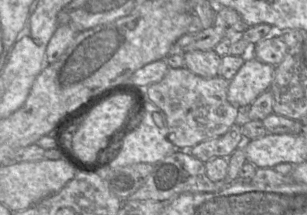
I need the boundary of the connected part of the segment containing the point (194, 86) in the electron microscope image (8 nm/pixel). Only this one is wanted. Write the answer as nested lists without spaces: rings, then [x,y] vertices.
[[[169,68],[160,82],[142,89],[142,96],[165,113],[171,143],[177,149],[192,148],[224,135],[235,124],[239,108],[227,99],[229,83],[229,80],[220,76],[202,78],[187,68]]]

